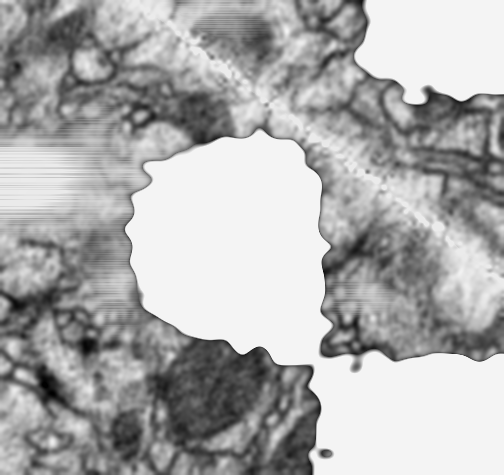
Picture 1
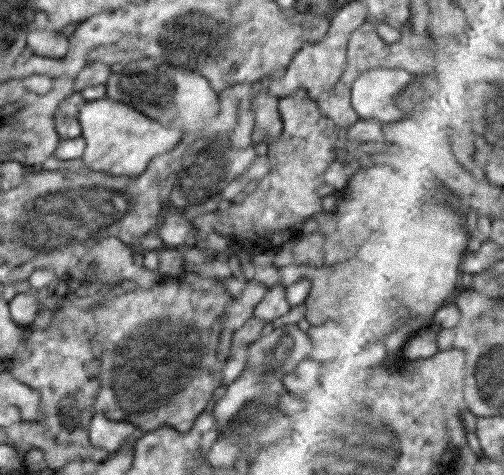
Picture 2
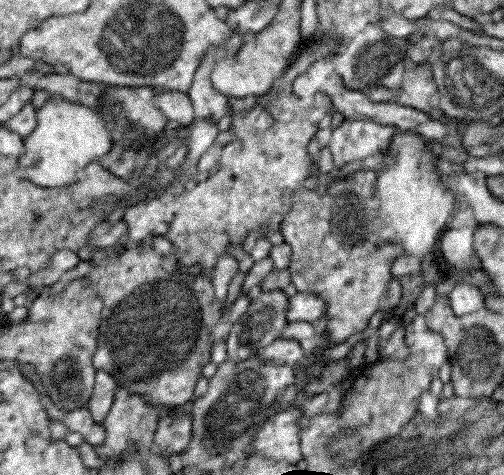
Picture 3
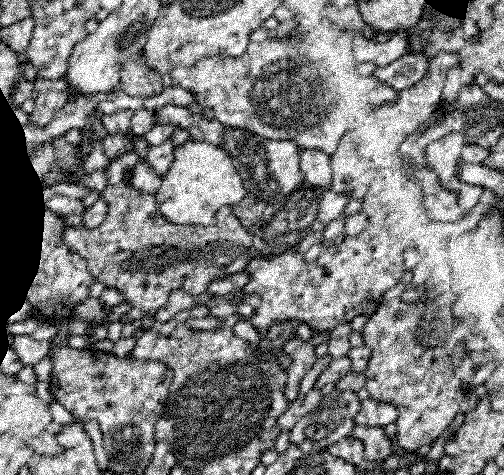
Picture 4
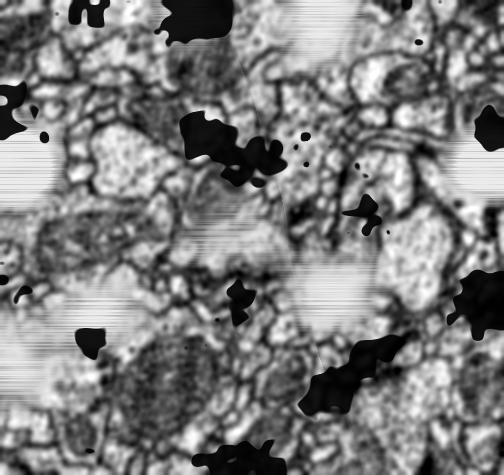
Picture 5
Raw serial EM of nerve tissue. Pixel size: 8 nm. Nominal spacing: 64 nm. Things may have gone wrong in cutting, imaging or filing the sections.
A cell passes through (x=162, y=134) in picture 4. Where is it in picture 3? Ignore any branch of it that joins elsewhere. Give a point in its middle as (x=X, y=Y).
(x=20, y=97)

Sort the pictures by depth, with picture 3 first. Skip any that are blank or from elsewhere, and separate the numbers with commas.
3, 4, 1, 5, 2

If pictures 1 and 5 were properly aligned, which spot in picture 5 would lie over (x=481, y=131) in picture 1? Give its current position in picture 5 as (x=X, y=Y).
(x=447, y=111)

